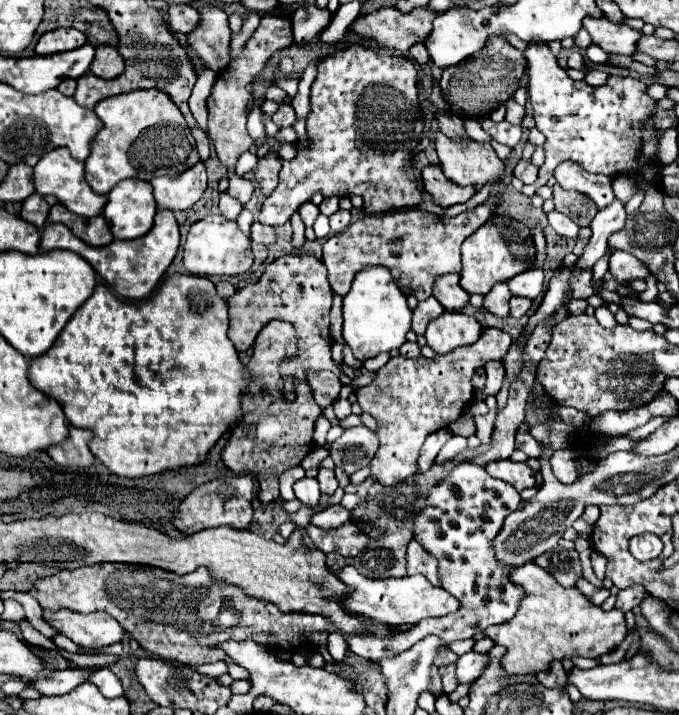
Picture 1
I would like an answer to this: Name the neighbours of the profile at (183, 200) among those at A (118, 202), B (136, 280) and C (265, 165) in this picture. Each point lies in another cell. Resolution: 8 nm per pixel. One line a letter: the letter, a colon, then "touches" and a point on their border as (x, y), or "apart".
A: touches (153, 194)
B: touches (166, 209)
C: apart

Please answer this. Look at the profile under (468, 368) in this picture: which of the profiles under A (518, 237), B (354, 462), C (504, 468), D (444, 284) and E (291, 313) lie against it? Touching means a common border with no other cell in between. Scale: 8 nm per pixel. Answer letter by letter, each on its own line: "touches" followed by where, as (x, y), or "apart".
A: apart
B: touches (376, 449)
C: apart
D: apart
E: apart

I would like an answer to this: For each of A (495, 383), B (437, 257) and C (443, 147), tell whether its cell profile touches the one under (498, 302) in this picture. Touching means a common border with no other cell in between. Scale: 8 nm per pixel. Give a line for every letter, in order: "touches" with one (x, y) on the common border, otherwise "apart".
A: apart
B: apart
C: apart

